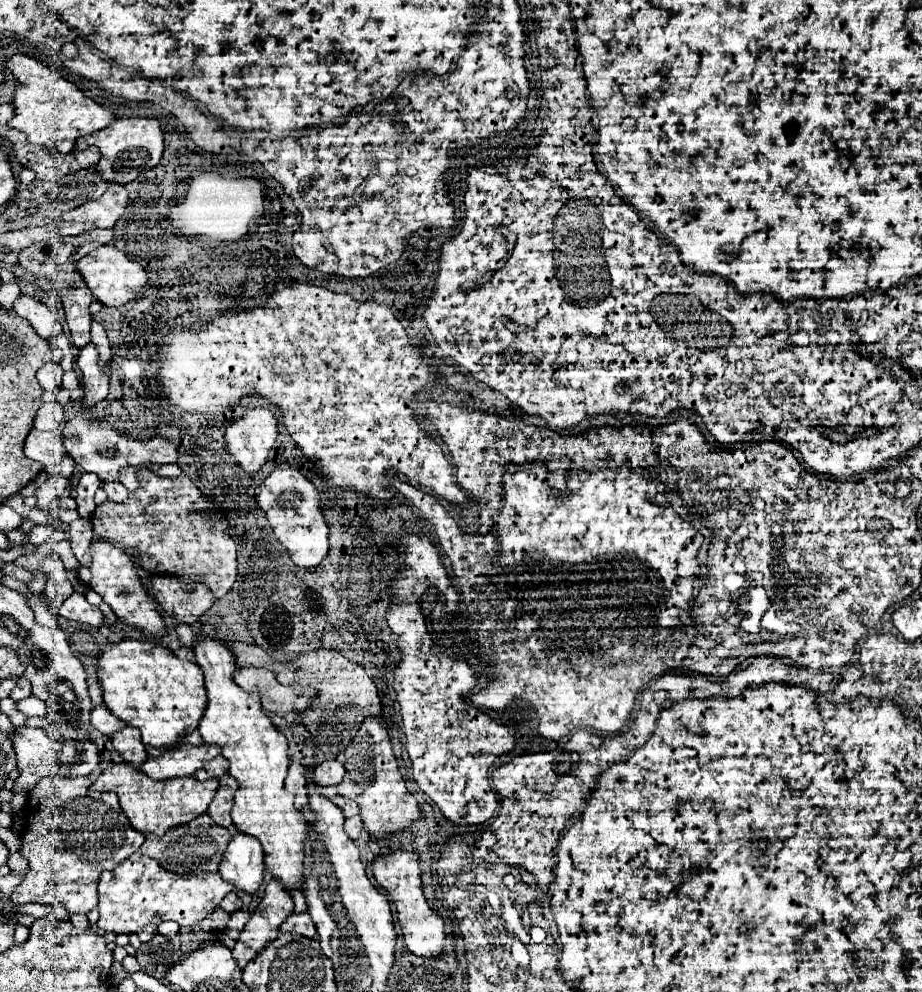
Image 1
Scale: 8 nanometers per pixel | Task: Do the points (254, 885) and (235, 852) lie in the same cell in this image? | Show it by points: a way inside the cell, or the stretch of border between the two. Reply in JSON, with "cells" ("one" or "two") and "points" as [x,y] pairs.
{"cells":"one","points":[[241,870]]}

